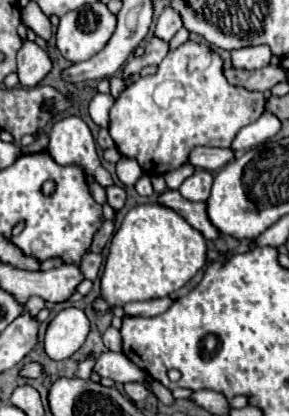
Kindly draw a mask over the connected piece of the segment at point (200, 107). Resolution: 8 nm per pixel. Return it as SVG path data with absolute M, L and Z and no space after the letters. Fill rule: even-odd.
M186 41L178 49L170 51L164 61L158 67L156 75L140 77L132 85L128 85L118 99L114 101L110 109L110 135L118 147L118 151L126 157L134 157L146 171L146 175L164 175L166 171L178 169L188 161L188 153L196 145L206 145L206 147L230 147L232 139L236 133L248 125L254 123L266 109L266 97L258 91L248 91L242 87L232 87L226 81L224 75L224 61L218 53L214 53L210 47ZM158 85L168 85L166 87L166 103L156 103L154 101L154 91Z

